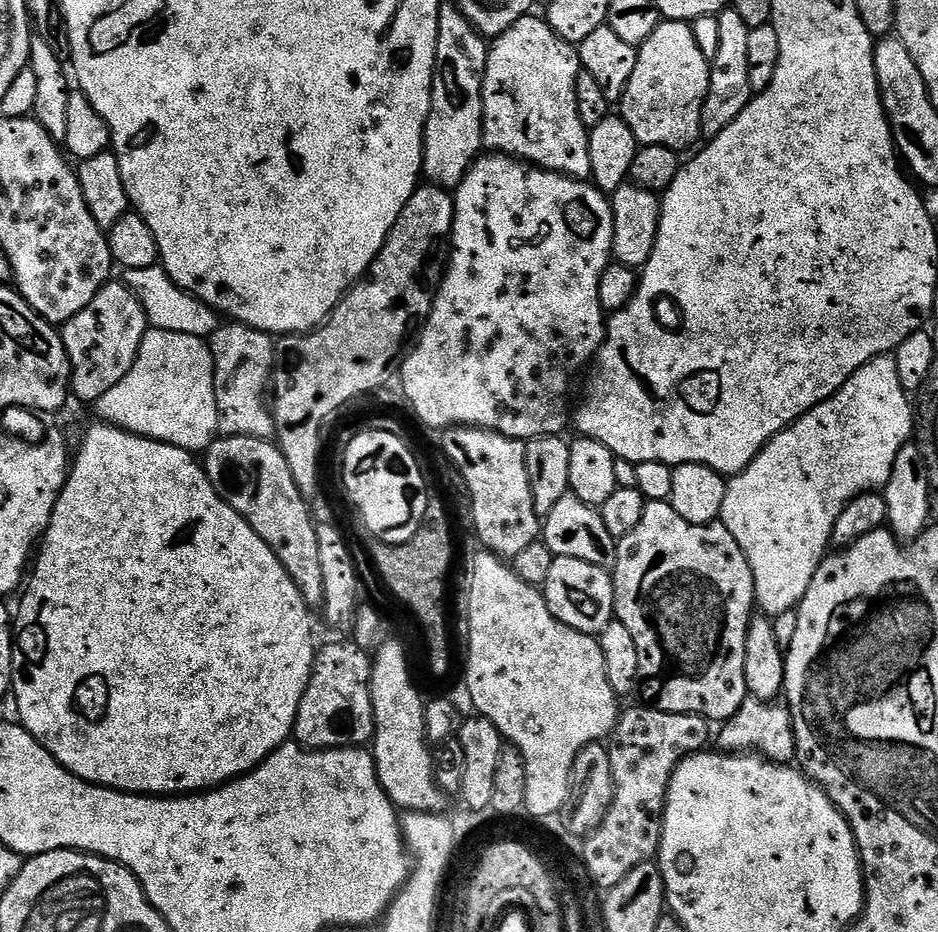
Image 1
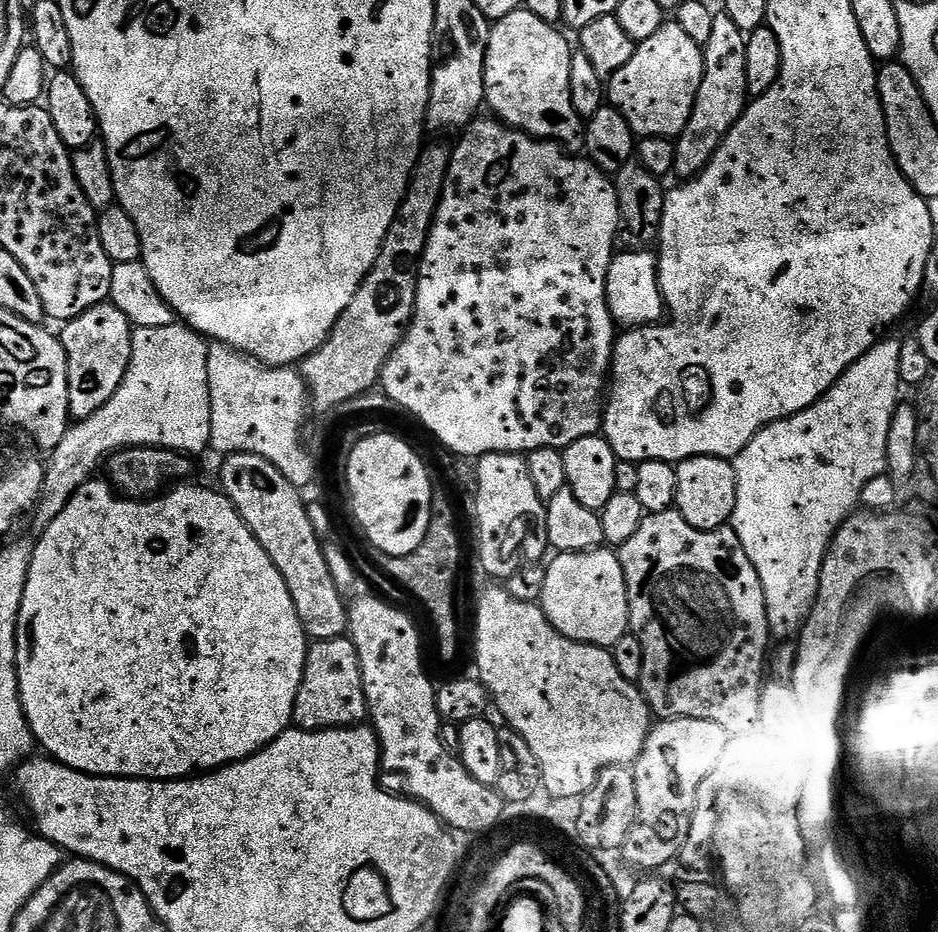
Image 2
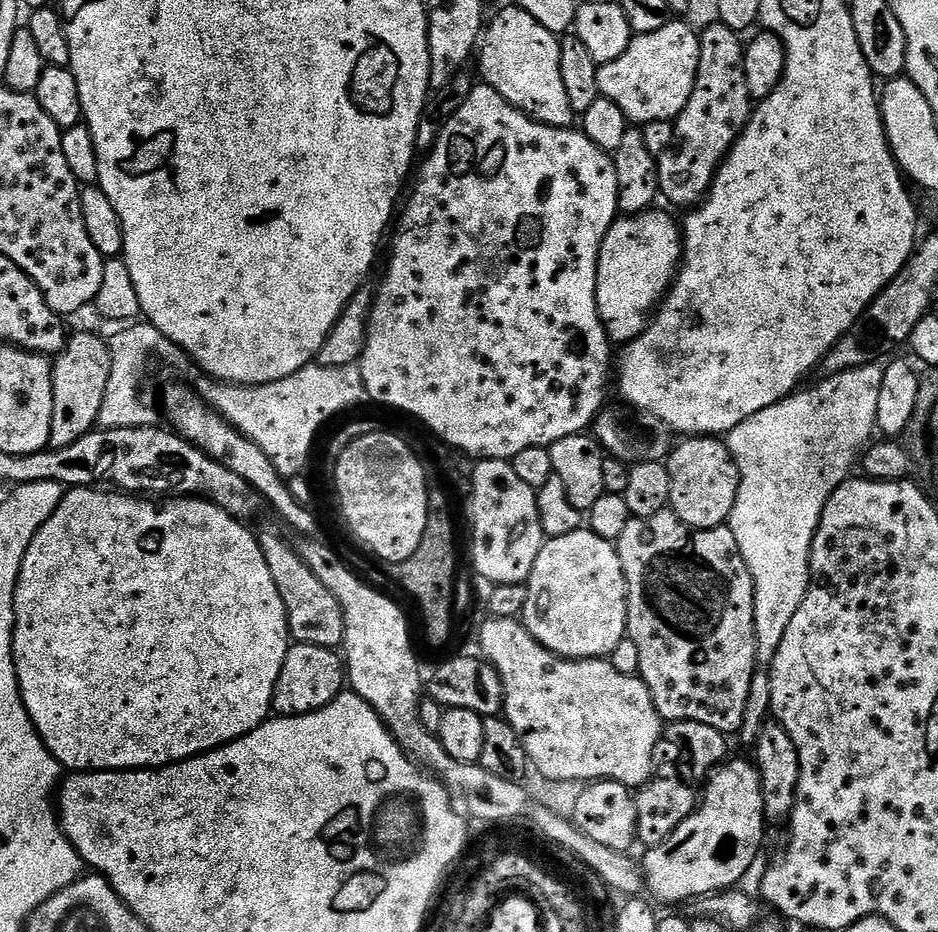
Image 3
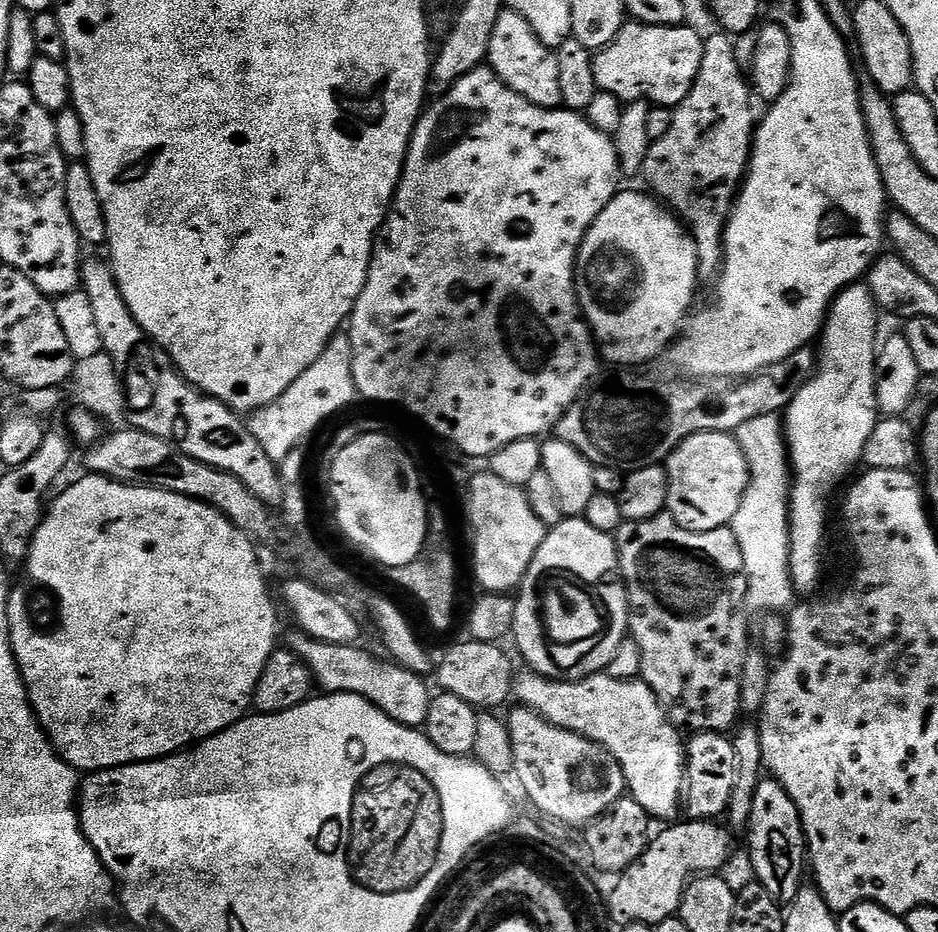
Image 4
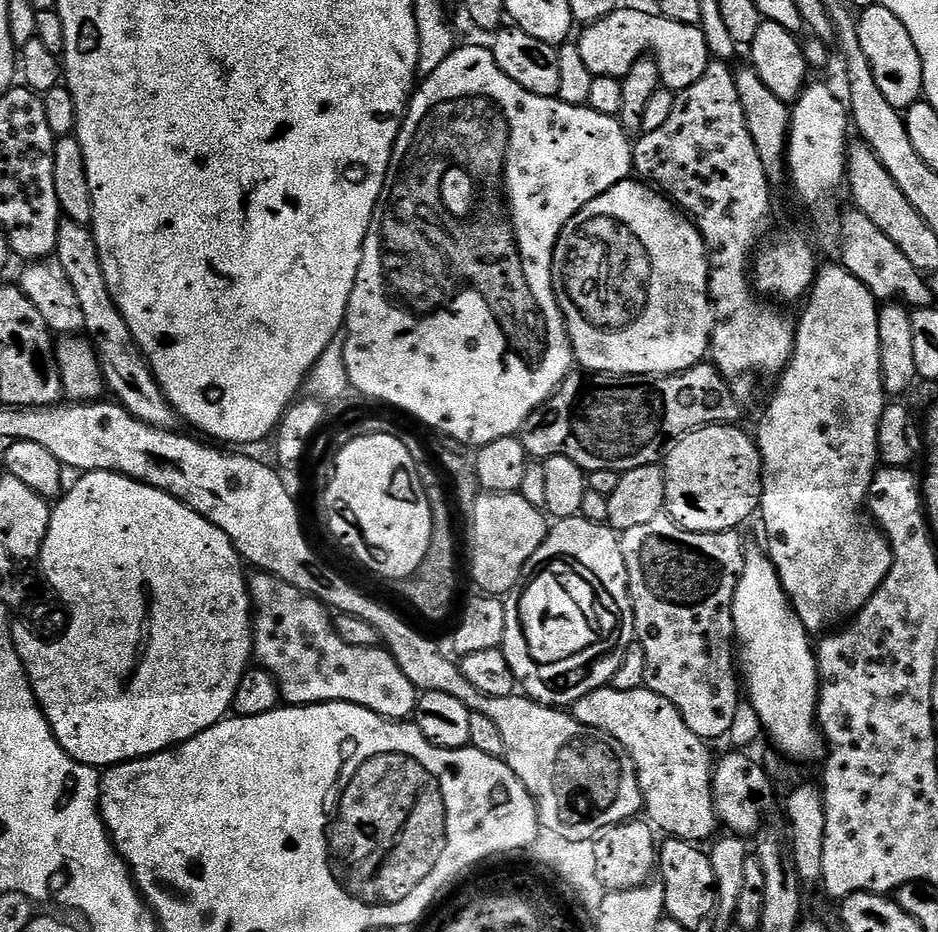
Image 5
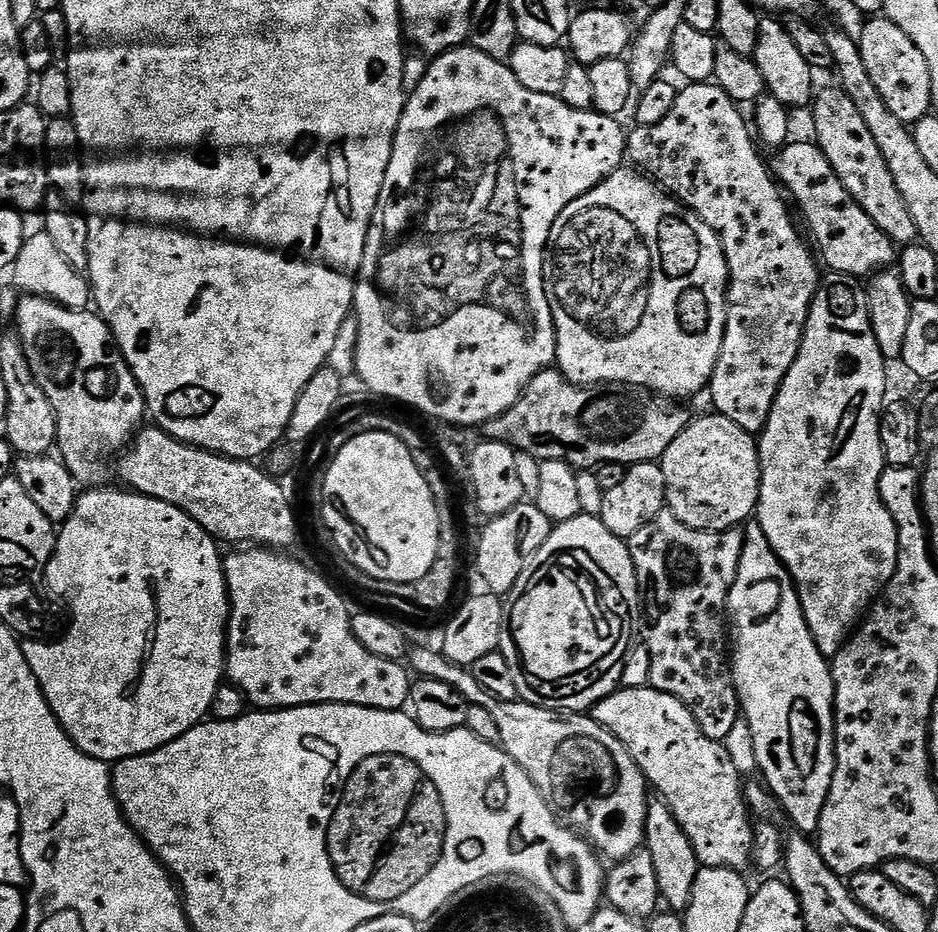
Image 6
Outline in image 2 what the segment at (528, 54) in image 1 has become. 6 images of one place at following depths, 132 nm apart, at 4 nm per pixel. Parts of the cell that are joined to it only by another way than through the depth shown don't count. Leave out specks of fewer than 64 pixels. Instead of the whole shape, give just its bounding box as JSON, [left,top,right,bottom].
[484,6,586,150]

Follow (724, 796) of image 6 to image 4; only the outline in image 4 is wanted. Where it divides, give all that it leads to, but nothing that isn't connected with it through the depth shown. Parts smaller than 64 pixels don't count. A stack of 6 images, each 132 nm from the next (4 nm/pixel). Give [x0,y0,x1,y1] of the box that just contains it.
[514,670,686,822]

